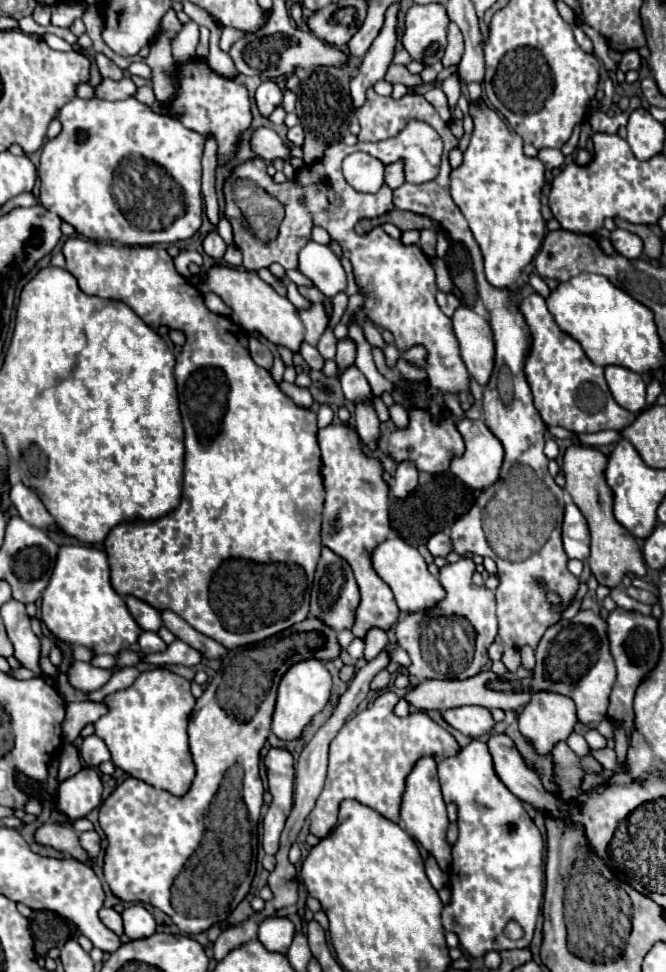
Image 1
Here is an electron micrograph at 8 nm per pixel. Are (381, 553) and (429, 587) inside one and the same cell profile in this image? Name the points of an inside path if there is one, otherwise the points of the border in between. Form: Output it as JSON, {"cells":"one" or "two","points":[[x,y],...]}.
{"cells":"one","points":[[425,588]]}

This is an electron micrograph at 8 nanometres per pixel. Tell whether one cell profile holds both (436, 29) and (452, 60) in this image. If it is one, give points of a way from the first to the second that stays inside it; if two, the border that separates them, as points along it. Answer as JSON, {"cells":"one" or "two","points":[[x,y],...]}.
{"cells":"two","points":[[441,62],[444,56],[445,48],[448,45],[447,31],[451,23]]}

